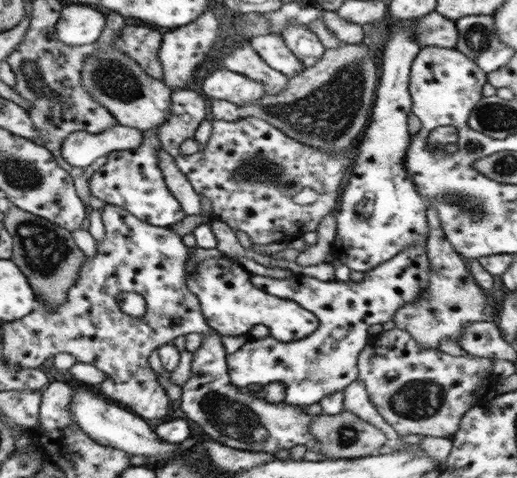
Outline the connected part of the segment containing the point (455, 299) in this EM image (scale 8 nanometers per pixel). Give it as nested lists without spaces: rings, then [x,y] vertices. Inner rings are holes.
[[[429,208],[426,214],[430,239],[426,251],[430,262],[430,281],[420,297],[409,307],[393,315],[395,327],[406,330],[425,349],[437,349],[446,338],[457,341],[464,328],[472,322],[495,320],[497,311],[487,302],[487,291],[476,283],[465,258],[446,239],[437,211]]]

